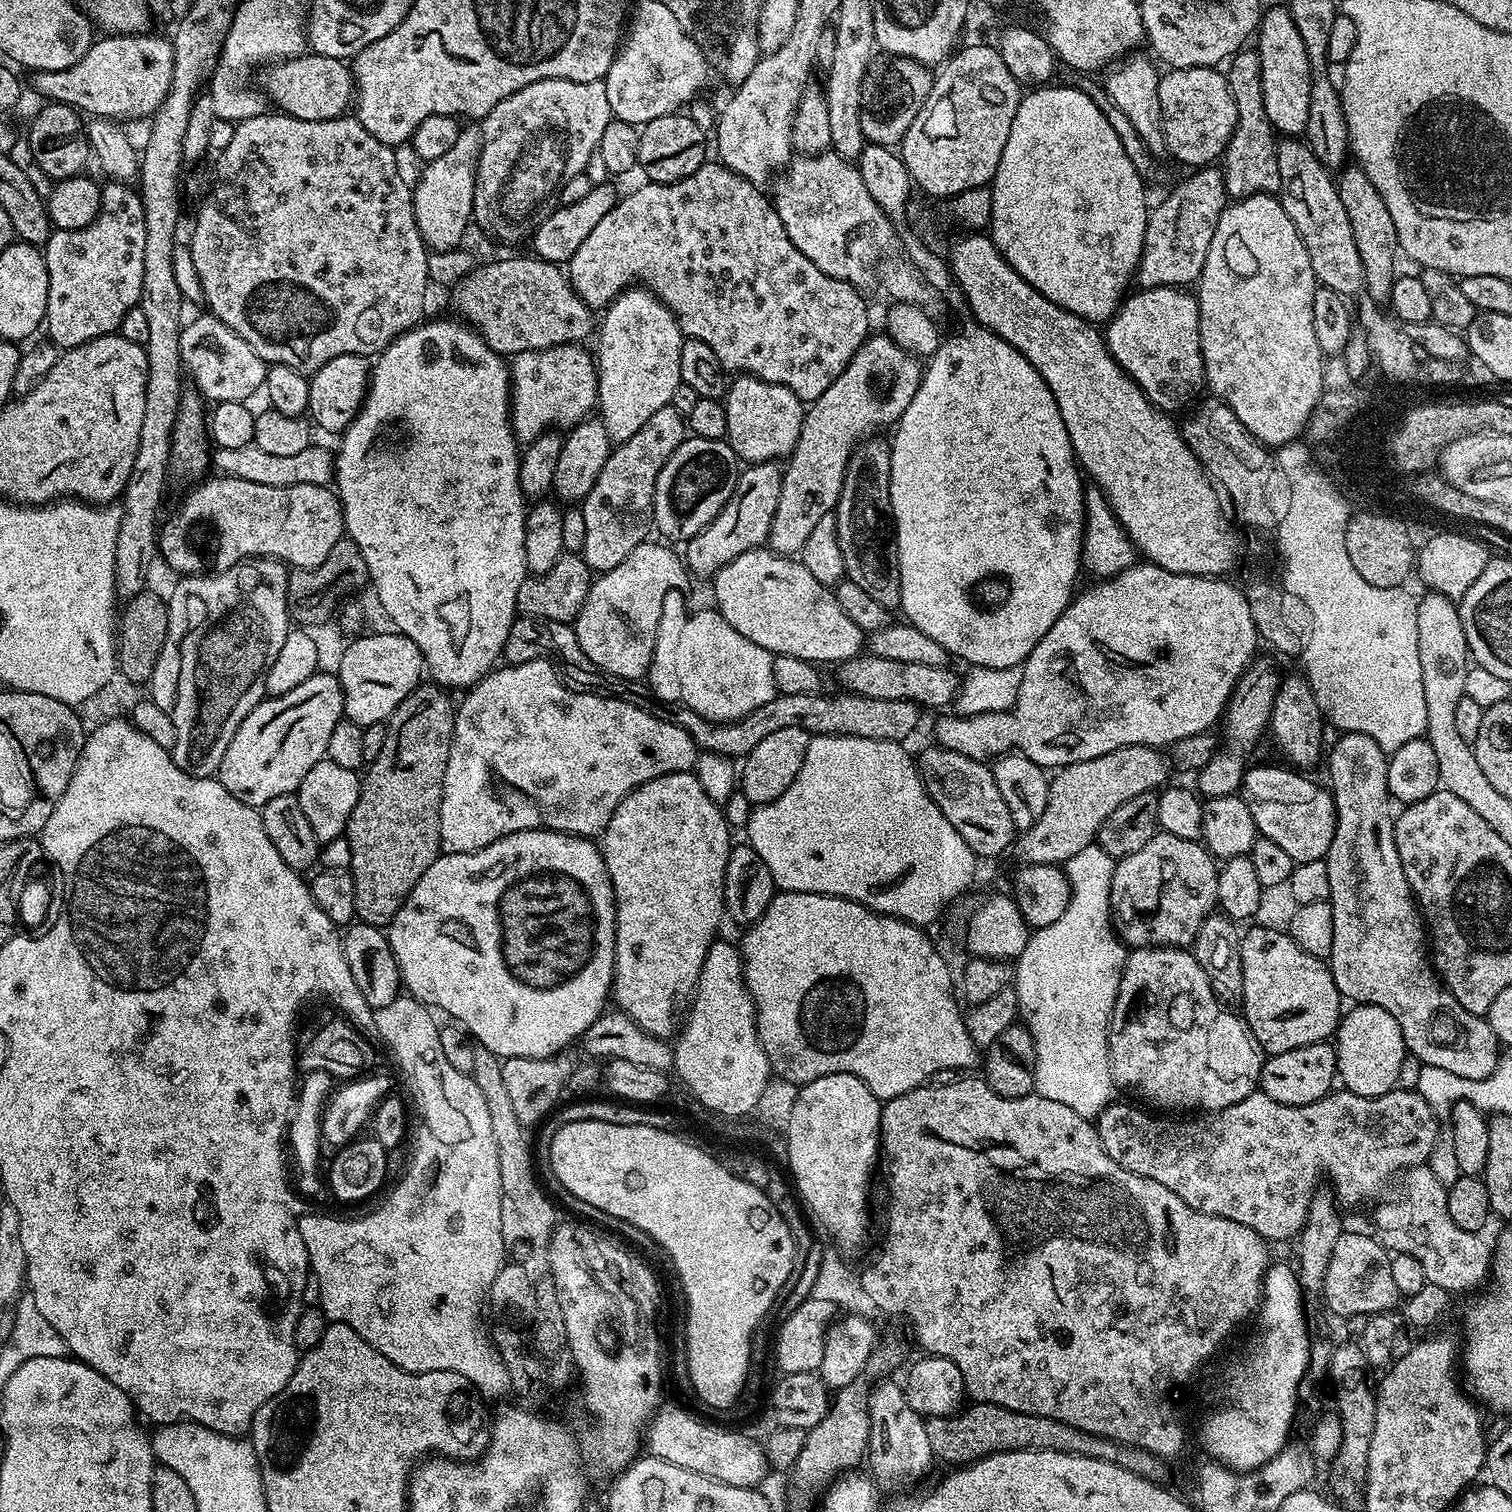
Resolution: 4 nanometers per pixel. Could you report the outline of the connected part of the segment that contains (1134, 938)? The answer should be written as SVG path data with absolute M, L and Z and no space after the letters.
M1157 831L1135 854L1121 856L1112 869L1110 913L1114 931L1129 949L1153 946L1188 946L1196 939L1202 922L1213 915L1218 898L1218 864L1200 840L1174 838L1174 834Z

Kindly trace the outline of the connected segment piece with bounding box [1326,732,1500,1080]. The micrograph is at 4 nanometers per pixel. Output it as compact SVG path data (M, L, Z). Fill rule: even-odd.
M1346 732L1337 737L1326 752L1327 783L1336 803L1336 829L1326 857L1330 874L1328 900L1334 914L1334 946L1330 957L1334 982L1345 1001L1352 1000L1348 1002L1353 1005L1382 1006L1386 1014L1391 1014L1394 1022L1402 1026L1405 1049L1411 1055L1413 1052L1421 1065L1450 1070L1450 1074L1458 1074L1458 1078L1486 1078L1500 1060L1498 1041L1485 1017L1470 1014L1470 1010L1463 1008L1454 994L1448 992L1430 959L1426 925L1406 882L1394 842L1394 812L1388 809L1389 753L1384 752L1370 734Z

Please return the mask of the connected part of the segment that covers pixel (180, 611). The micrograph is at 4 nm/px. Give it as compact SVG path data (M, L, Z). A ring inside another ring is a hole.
M249 558L228 568L224 572L205 574L202 576L185 576L177 579L176 589L172 596L167 597L168 601L168 644L180 644L176 648L176 660L180 663L180 673L176 676L176 701L170 704L172 721L174 722L174 734L176 741L170 749L172 760L179 768L186 770L191 776L215 777L220 771L222 754L226 754L226 746L230 746L230 738L242 726L242 718L254 710L261 700L265 699L266 674L270 666L274 666L274 658L278 658L278 650L282 650L282 642L286 642L290 631L290 617L288 615L288 574L289 569L281 562L271 558Z

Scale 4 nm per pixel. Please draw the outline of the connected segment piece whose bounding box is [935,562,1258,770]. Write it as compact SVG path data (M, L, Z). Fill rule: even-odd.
M1137 562L1131 568L1122 570L1117 576L1109 576L1093 584L1096 584L1093 588L1086 589L1084 593L1081 591L1073 599L1067 610L1058 618L1058 622L1054 622L1054 626L1046 630L1044 637L1036 643L1034 650L1024 661L1021 685L1018 686L1017 700L1012 708L1007 712L980 713L973 716L949 714L950 716L942 717L936 724L935 743L939 747L949 748L958 754L966 754L966 758L985 762L1017 752L1030 758L1030 762L1034 762L1039 768L1059 770L1067 764L1086 762L1090 758L1110 754L1110 750L1118 750L1122 746L1145 744L1151 748L1163 749L1182 738L1190 738L1199 732L1209 731L1213 727L1211 724L1215 720L1217 723L1223 717L1224 710L1228 707L1228 700L1236 689L1236 683L1240 681L1240 676L1257 655L1258 635L1254 619L1251 618L1250 603L1245 596L1245 589L1235 588L1228 578L1174 574L1162 566L1147 562Z

